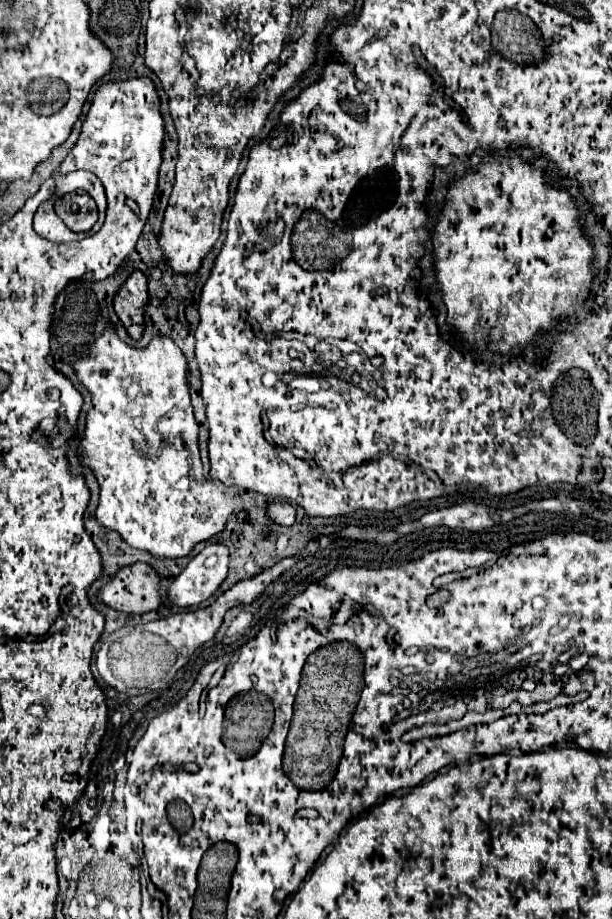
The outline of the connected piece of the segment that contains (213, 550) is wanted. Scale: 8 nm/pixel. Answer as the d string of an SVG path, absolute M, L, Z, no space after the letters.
M215 542L191 558L185 570L167 588L167 600L175 606L195 606L213 596L227 578L229 550Z

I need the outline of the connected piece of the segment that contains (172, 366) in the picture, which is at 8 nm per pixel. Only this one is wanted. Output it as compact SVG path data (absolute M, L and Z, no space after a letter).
M107 326L85 354L71 354L65 362L73 366L79 382L91 392L91 408L79 440L77 458L83 468L93 470L99 484L97 522L115 530L129 546L145 550L157 560L189 556L195 544L223 532L235 502L219 482L211 482L203 474L197 444L199 424L193 416L189 392L189 364L179 346L169 336L159 334L145 348L135 348L119 340L115 328Z

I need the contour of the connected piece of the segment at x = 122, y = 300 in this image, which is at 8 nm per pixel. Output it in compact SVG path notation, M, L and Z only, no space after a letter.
M133 270L117 290L113 298L115 314L125 324L133 340L139 340L143 334L143 306L147 304L147 276L141 270Z

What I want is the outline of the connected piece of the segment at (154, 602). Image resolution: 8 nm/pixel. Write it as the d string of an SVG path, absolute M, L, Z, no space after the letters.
M135 562L121 568L111 582L97 592L97 598L109 608L125 614L149 612L161 604L159 582L161 578L151 566L145 562Z

